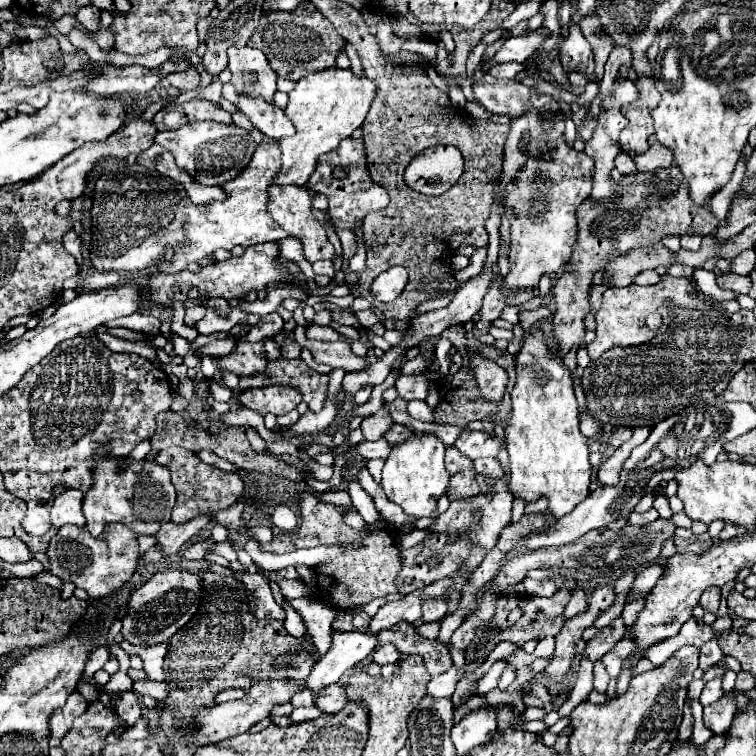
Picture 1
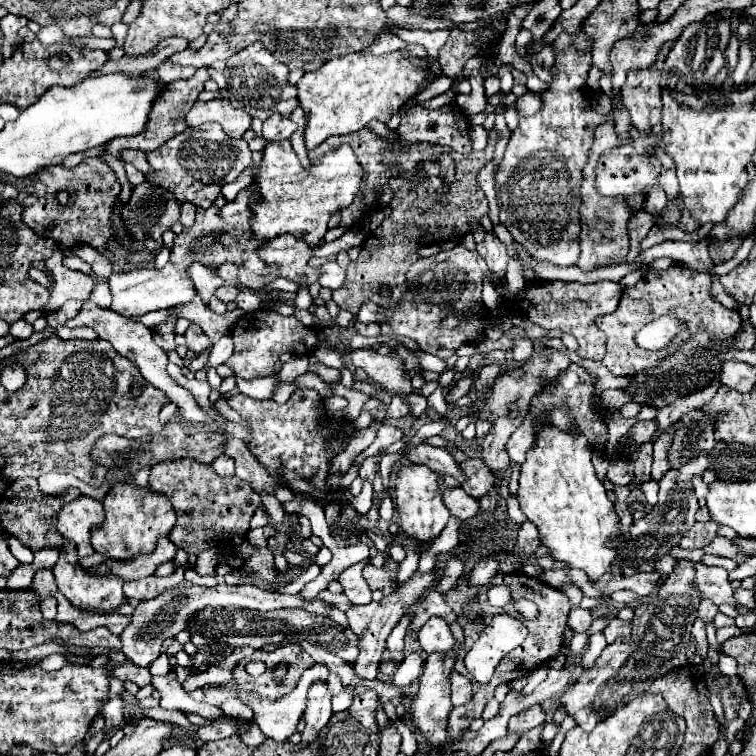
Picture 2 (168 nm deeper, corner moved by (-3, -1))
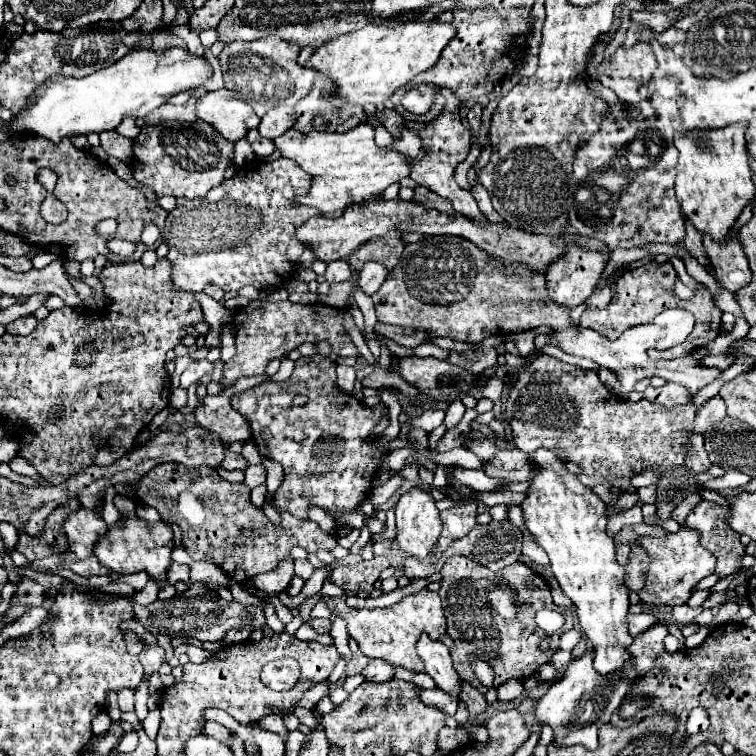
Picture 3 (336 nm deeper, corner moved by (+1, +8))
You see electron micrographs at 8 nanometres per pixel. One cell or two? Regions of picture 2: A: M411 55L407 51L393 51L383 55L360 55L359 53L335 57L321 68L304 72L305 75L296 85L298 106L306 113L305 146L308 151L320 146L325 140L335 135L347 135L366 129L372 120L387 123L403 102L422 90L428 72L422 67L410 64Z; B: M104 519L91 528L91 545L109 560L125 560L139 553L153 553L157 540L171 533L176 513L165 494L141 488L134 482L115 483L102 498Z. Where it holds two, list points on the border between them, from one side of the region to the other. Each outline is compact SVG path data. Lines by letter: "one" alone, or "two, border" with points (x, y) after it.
A: one
B: one

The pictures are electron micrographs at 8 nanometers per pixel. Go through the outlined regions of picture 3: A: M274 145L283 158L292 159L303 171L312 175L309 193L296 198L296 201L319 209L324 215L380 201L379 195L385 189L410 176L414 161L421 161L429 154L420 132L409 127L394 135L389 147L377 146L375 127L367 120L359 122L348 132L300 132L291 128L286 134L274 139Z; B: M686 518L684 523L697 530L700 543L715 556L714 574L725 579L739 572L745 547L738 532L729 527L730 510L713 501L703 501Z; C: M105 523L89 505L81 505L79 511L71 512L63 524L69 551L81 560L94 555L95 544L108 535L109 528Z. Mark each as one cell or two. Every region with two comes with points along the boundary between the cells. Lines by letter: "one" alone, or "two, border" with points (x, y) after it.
A: one
B: one
C: one

